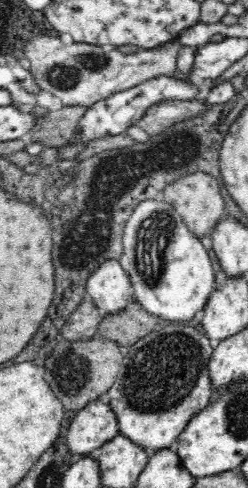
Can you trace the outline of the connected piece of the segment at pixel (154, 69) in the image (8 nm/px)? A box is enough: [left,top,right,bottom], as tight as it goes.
[23,33,185,106]

